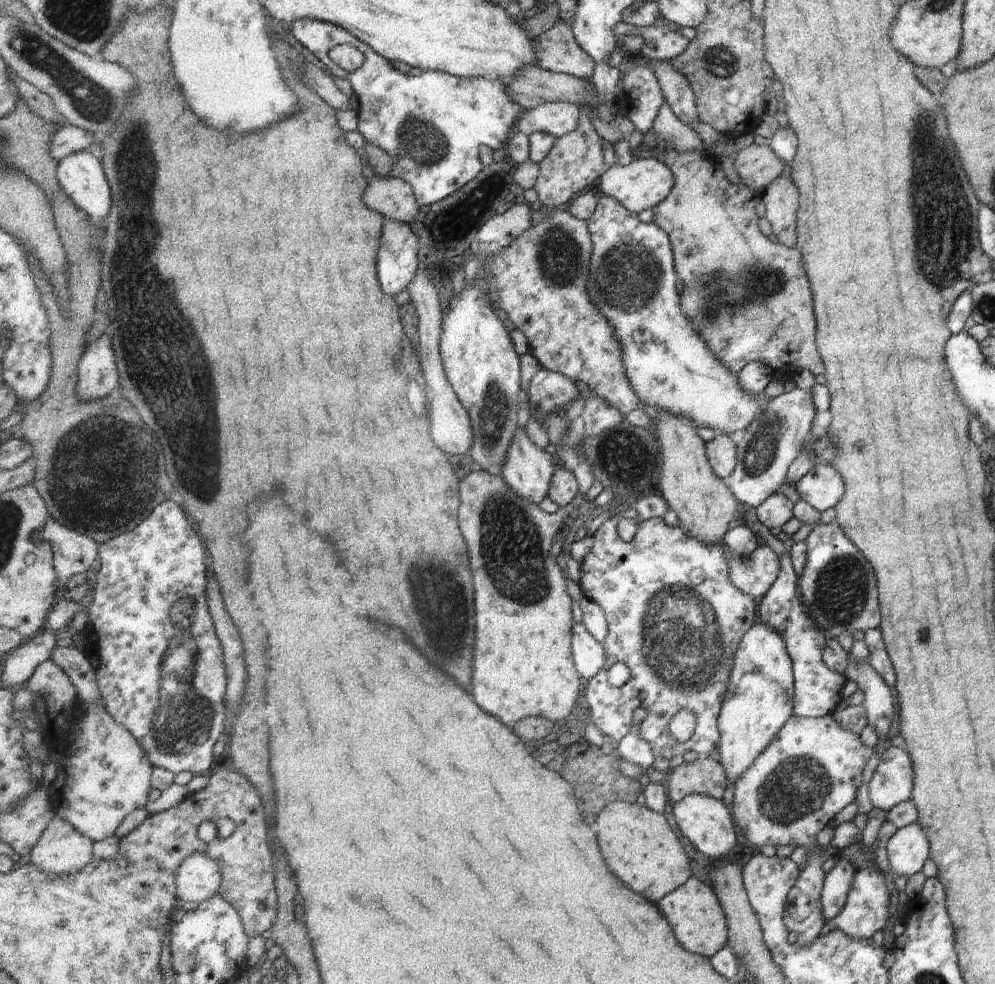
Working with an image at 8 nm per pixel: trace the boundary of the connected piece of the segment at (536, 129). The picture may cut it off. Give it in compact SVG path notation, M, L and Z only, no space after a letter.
M548 102L531 110L525 109L516 120L515 130L525 136L547 133L556 139L578 127L580 106L570 102Z

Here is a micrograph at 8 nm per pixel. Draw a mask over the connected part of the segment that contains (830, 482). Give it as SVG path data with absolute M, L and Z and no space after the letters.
M815 464L795 484L799 498L823 512L834 508L844 493L844 484L838 472L831 465Z

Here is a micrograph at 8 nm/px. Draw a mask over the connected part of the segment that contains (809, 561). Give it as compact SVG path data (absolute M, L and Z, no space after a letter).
M833 521L826 525L817 523L804 540L806 544L806 561L798 576L799 599L806 614L823 632L826 638L835 638L838 634L852 634L853 630L867 630L879 626L879 604L877 604L877 590L875 590L875 576L869 568L867 560L861 552L841 534L839 525Z

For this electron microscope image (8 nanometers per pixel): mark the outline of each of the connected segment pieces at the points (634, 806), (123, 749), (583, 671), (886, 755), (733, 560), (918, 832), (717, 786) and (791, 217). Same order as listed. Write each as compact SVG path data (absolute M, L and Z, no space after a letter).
M613 801L601 811L595 828L601 842L601 852L605 854L613 874L617 874L629 888L645 894L651 902L659 902L680 889L693 874L689 856L675 836L669 820L646 804Z
M104 702L103 705L101 703L83 705L85 712L70 732L70 737L75 734L76 740L64 745L62 754L69 756L64 758L62 767L60 771L57 771L57 777L49 789L51 789L55 812L85 836L96 841L116 836L121 823L132 812L147 806L149 792L152 788L154 766L135 735L131 734L131 731L106 709Z
M583 623L573 627L572 653L576 669L585 683L605 668L608 654L604 643L599 642Z
M888 747L878 760L867 783L868 797L873 807L887 812L898 802L911 798L913 770L905 748Z
M765 544L747 556L730 553L727 560L728 579L739 592L760 599L769 590L779 572L778 556Z
M914 823L895 830L894 834L882 843L891 867L891 873L911 876L921 871L928 858L929 849L924 830Z
M711 756L699 757L690 763L681 763L670 771L668 796L673 803L690 794L709 795L721 799L725 788L725 770Z
M777 177L761 190L759 199L765 206L765 220L783 246L795 246L795 210L797 188L790 179Z

